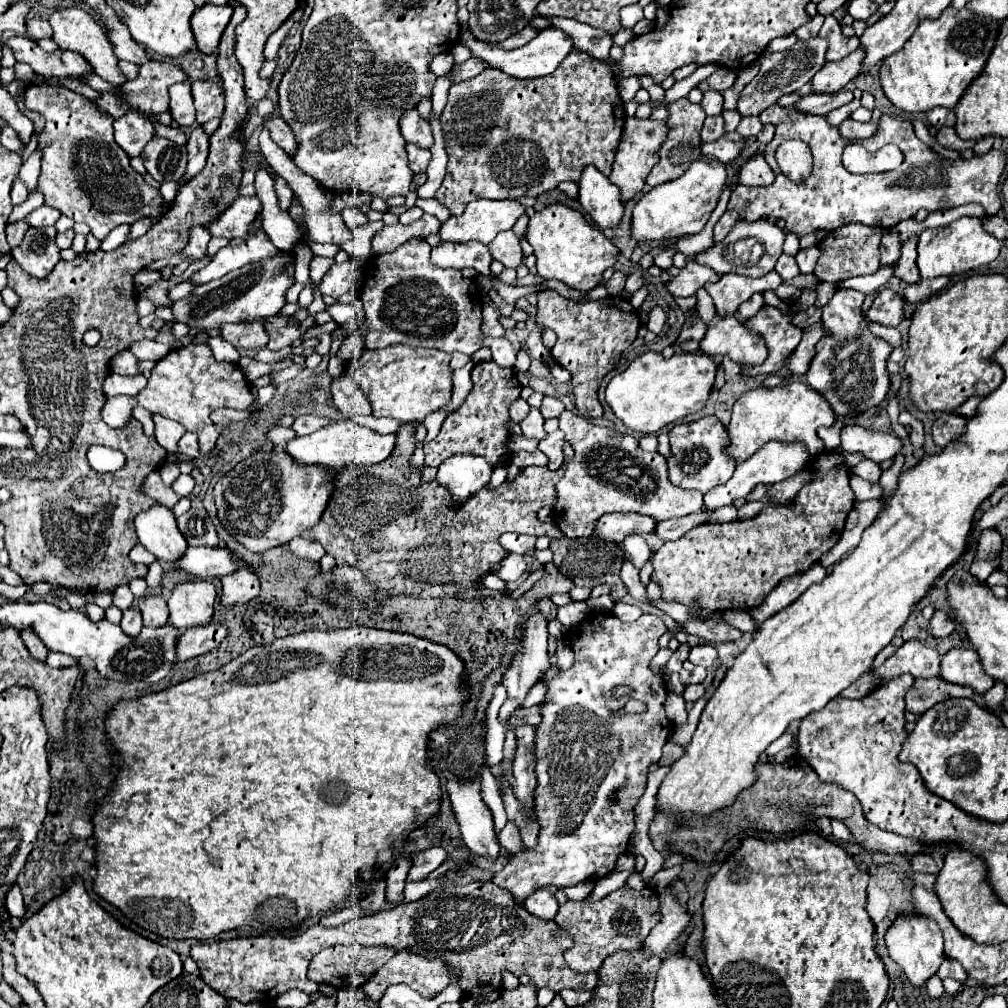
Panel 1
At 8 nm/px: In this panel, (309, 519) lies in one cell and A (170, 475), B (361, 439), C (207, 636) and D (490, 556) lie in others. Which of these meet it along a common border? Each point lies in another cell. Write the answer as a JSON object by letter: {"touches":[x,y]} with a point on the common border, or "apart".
{"A":"apart","B":{"touches":[308,463]},"C":"apart","D":{"touches":[325,508]}}

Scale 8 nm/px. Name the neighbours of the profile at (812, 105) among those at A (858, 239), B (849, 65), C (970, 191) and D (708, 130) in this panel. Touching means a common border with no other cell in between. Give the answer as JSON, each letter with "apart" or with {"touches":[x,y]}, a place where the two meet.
{"A":"apart","B":{"touches":[829,92]},"C":{"touches":[807,112]},"D":"apart"}

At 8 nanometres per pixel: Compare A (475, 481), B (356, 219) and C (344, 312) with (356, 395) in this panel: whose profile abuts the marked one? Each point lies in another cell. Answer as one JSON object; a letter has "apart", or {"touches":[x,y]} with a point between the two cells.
{"A":"apart","B":"apart","C":"apart"}

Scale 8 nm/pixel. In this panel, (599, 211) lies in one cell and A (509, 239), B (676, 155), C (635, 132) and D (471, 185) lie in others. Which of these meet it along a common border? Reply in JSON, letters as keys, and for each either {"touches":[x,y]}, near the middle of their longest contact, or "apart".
{"A":"apart","B":"apart","C":{"touches":[617,187]},"D":{"touches":[592,168]}}

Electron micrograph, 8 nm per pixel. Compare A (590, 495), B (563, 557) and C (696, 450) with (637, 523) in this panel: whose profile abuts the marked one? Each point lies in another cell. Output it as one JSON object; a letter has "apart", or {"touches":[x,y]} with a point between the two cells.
{"A":{"touches":[623,512]},"B":{"touches":[606,539]},"C":"apart"}

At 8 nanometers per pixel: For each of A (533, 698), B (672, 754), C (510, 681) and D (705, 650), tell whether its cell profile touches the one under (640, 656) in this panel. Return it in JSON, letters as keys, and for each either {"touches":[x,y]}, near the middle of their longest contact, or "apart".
{"A":{"touches":[544,691]},"B":{"touches":[662,751]},"C":{"touches":[547,668]},"D":"apart"}

